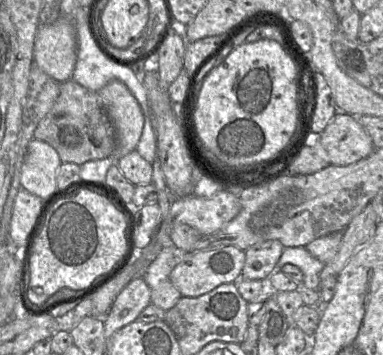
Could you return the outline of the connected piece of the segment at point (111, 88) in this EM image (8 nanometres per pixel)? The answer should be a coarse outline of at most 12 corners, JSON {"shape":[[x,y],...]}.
{"shape":[[123,82],[97,92],[116,131],[116,160],[136,149],[144,116]]}

